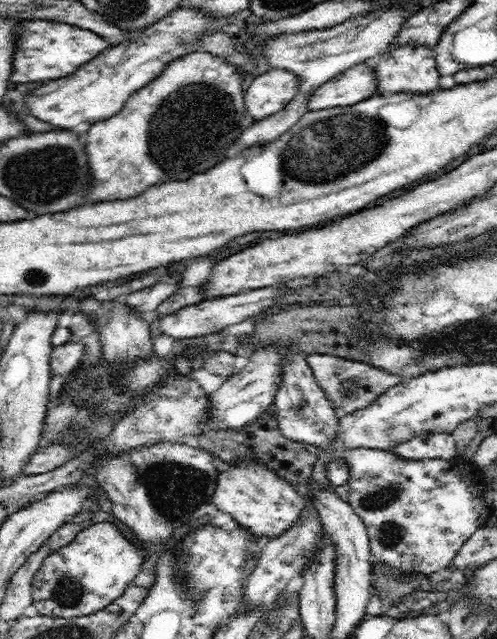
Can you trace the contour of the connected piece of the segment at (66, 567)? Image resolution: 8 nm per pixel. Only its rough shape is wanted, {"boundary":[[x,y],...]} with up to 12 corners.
{"boundary":[[98,522],[45,557],[31,584],[40,615],[103,610],[144,553]]}

